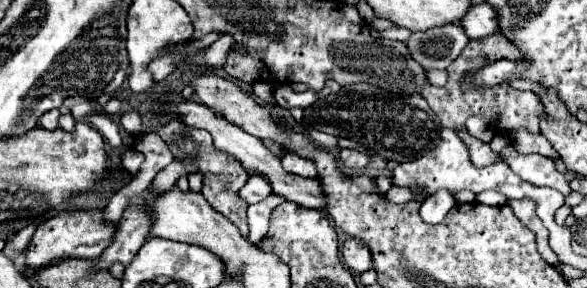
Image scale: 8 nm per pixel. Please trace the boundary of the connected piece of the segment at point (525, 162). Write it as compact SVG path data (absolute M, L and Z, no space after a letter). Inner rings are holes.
M513 144L505 146L499 156L503 158L503 162L523 180L527 182L533 182L537 186L549 186L549 188L555 188L559 190L563 196L569 196L571 194L571 188L565 180L565 176L555 168L555 162L549 160L549 158L541 158L537 154L529 154L529 156L523 156L515 150Z

